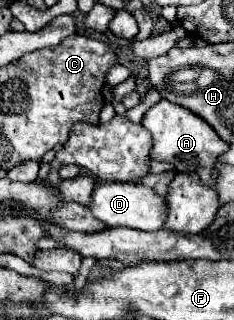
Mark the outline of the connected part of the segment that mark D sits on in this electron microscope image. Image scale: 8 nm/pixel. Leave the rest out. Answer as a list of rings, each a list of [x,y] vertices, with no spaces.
[[[106,182],[100,184],[92,194],[92,214],[108,226],[126,226],[136,230],[160,230],[164,228],[168,202],[158,196],[152,188],[142,184],[122,184],[122,182]]]

